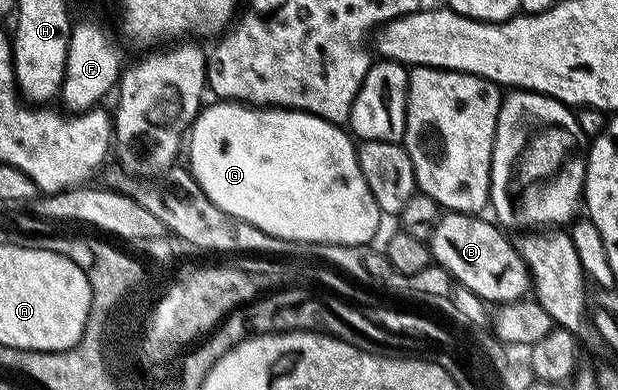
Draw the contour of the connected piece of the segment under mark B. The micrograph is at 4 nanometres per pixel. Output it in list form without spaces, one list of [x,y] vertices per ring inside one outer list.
[[[445,211],[432,231],[432,259],[489,305],[513,304],[515,300],[523,300],[532,287],[526,262],[518,254],[515,243],[507,240],[504,237],[507,235],[491,219],[484,218],[480,214]]]

